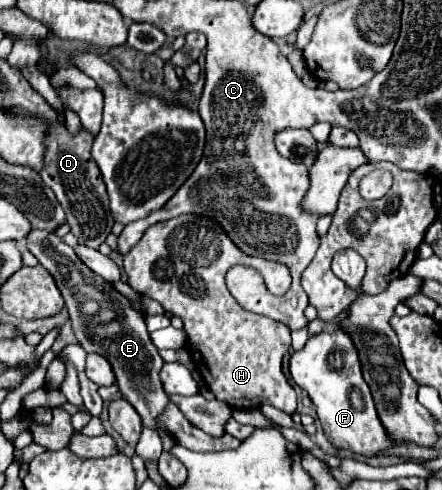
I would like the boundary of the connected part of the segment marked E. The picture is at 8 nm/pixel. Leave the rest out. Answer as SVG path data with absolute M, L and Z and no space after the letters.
M32 229L30 237L26 237L26 247L28 251L40 261L44 269L50 271L50 275L56 279L58 289L62 291L62 297L68 305L70 321L74 335L82 349L86 353L98 353L104 355L114 373L116 373L116 383L120 387L120 393L124 399L128 399L138 415L142 417L144 425L154 425L154 429L160 433L156 425L158 413L170 403L168 395L162 389L162 383L158 381L158 369L162 369L164 361L158 355L158 349L150 341L150 333L146 329L144 317L138 315L128 299L120 295L108 281L92 273L74 253L72 247L60 241L54 233L42 231L42 229Z

